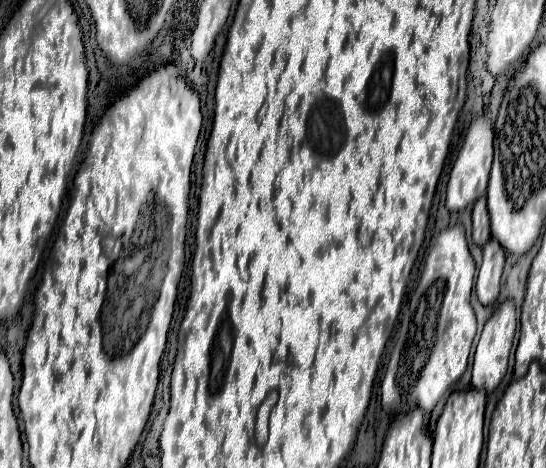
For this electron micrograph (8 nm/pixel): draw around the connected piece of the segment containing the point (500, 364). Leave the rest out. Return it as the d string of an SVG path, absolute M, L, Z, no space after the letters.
M507 300L495 310L483 328L473 364L473 388L481 388L491 394L499 386L507 372L515 326L515 304Z

